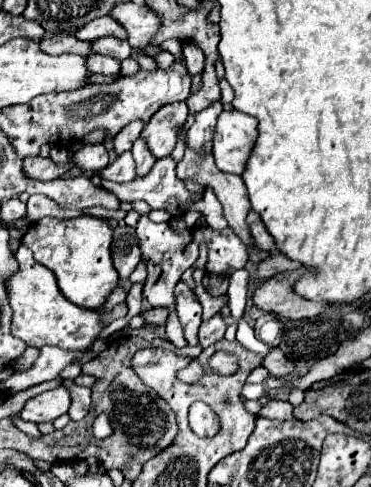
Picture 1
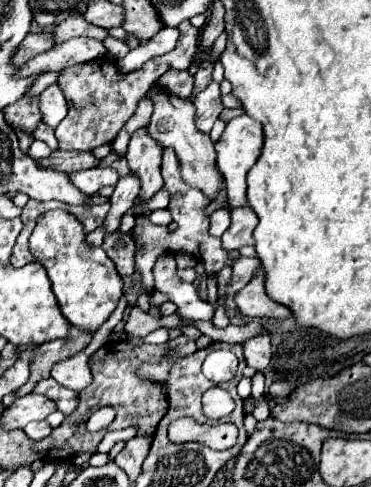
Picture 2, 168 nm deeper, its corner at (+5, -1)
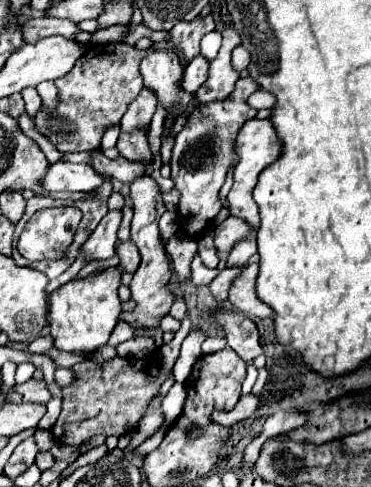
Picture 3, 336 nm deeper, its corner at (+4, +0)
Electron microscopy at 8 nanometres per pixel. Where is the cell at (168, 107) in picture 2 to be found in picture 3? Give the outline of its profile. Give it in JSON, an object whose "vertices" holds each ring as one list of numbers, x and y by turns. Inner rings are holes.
{"vertices":[[149,51,141,59,139,73,145,81,145,87,157,93,159,103,167,109,167,113,173,109,173,103,181,103,183,111,191,109,191,95,177,87,177,79,181,77,181,65,173,51]]}

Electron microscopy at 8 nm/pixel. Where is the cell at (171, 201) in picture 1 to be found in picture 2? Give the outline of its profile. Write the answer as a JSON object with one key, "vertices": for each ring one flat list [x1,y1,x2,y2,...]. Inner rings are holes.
{"vertices":[[166,148,164,150,164,160,162,160,162,178,164,178,164,190,170,192,170,204,168,204,168,210,172,214,172,218,176,220,178,224,178,230,170,232,166,226,156,226,148,220,146,214,140,214,136,218,136,226,132,230,132,236,134,236,134,242,136,242,136,272,142,276,142,286,146,290,154,290,154,276,152,276,152,270,154,270,154,264,158,260,158,256,162,254,188,254,196,260,204,260,204,268,206,268,206,274,218,274,226,264,228,264,228,252,222,248,220,244,220,238,214,238,208,234,208,216,204,216,204,208,210,204,210,200,196,188,184,184,180,180,180,174,176,172,176,154]]}

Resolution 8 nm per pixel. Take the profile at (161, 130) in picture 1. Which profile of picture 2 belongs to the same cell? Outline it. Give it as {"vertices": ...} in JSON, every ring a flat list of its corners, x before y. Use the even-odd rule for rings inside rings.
{"vertices":[[138,128,128,144,128,154,126,160,130,164,130,170,138,174,142,182,140,196,136,198,136,204,150,200,160,188,162,188,162,174,160,174,160,162,162,162,162,144,156,142,150,134,148,128]]}

